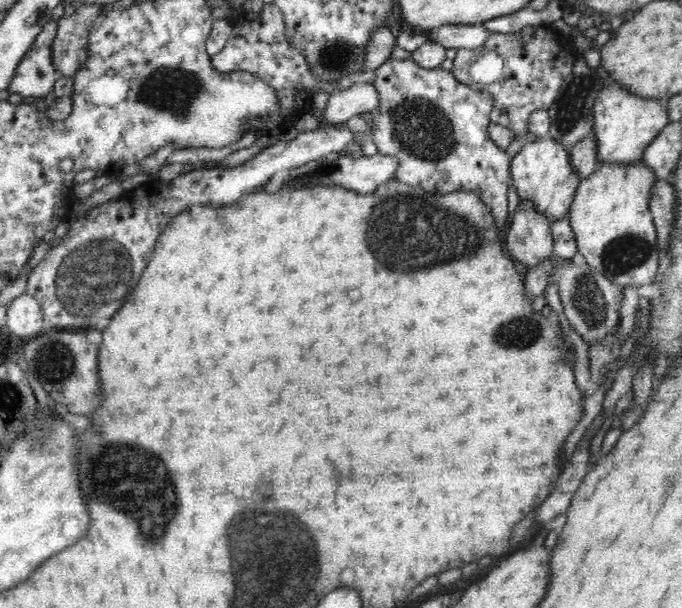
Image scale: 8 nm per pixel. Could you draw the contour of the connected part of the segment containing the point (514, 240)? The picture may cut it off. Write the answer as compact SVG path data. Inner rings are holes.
M522 203L515 212L511 227L504 237L506 253L527 272L534 272L553 254L552 221L540 215L532 205Z

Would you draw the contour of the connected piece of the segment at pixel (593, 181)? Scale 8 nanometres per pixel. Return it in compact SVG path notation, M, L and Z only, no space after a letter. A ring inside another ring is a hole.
M605 162L598 166L594 174L578 184L574 200L568 208L566 217L576 239L576 250L594 270L620 287L628 284L637 287L652 284L658 273L658 238L648 202L652 184L657 179L654 171L642 162L635 165Z

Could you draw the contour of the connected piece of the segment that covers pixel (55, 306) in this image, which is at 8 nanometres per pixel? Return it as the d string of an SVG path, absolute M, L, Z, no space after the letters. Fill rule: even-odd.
M322 124L319 129L302 132L290 142L278 141L262 148L254 158L232 168L194 169L169 182L149 179L130 191L124 189L118 198L98 204L71 224L58 245L50 248L32 268L26 292L41 302L44 318L56 328L90 326L106 330L106 322L122 308L138 284L154 254L154 244L170 219L192 205L229 207L242 195L254 193L275 174L324 158L332 151L345 153L346 144L354 141L348 127Z

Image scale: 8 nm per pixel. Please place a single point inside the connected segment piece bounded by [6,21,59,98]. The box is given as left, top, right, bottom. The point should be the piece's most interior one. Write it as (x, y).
(35, 76)

